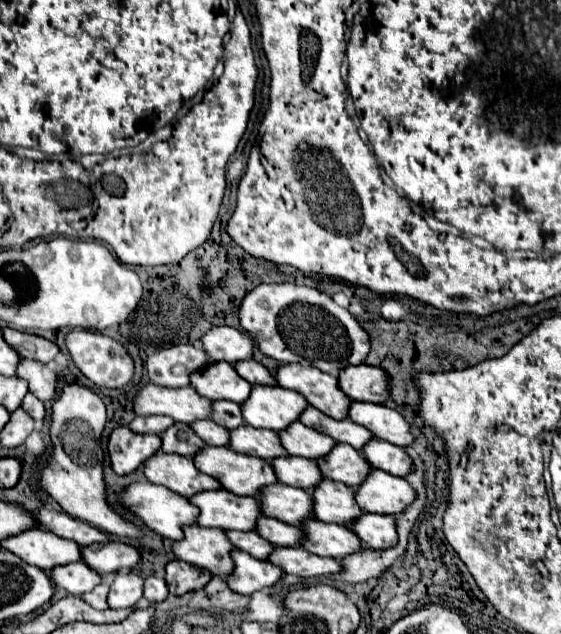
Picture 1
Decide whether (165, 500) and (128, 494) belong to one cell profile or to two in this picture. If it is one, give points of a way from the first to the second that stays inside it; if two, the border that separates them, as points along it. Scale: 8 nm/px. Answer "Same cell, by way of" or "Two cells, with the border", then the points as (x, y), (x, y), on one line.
Same cell, by way of (147, 494)

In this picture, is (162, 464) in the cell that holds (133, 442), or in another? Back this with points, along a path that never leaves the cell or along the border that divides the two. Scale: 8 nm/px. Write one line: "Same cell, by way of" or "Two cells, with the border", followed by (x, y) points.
Two cells, with the border (142, 468), (142, 466), (145, 464), (145, 461), (147, 461), (149, 457), (152, 457), (153, 455), (155, 455), (155, 453), (158, 453), (161, 450)

